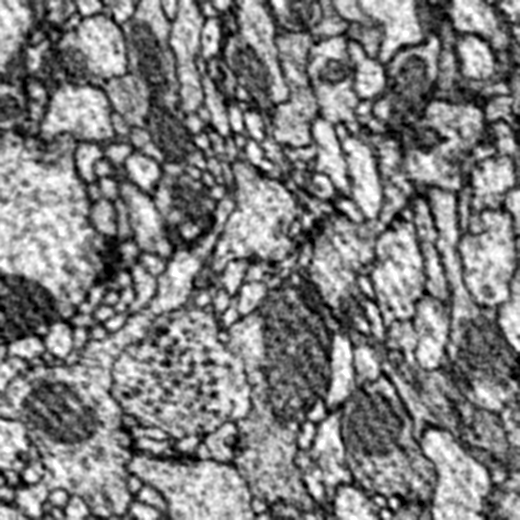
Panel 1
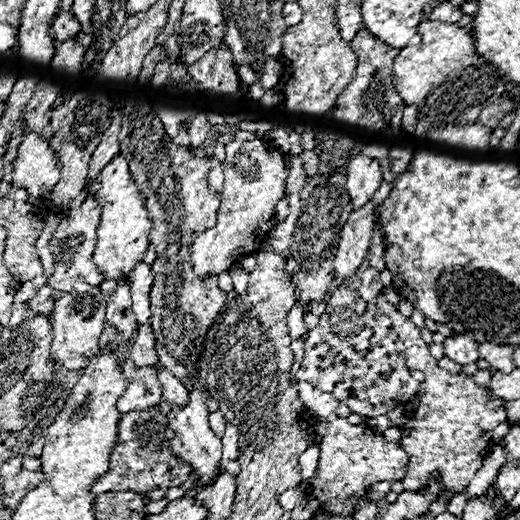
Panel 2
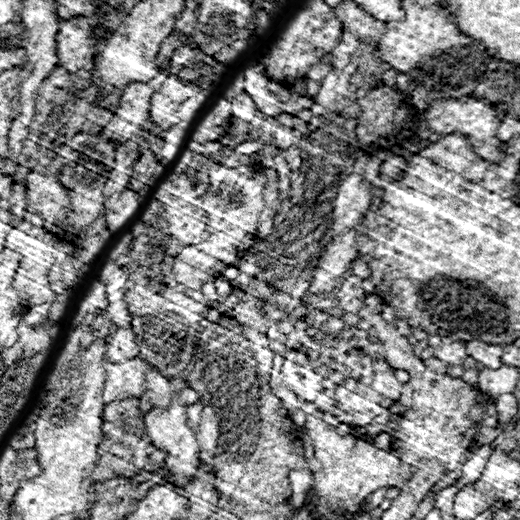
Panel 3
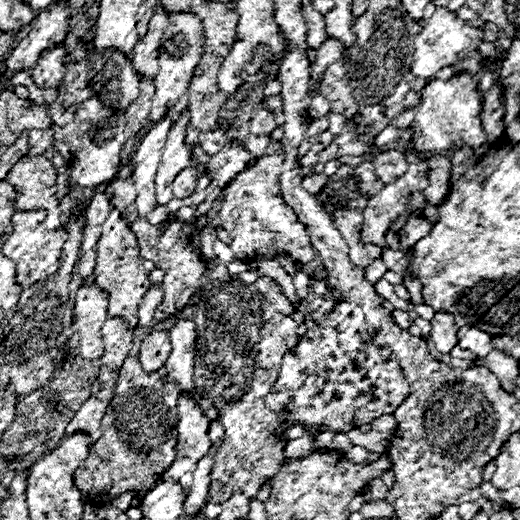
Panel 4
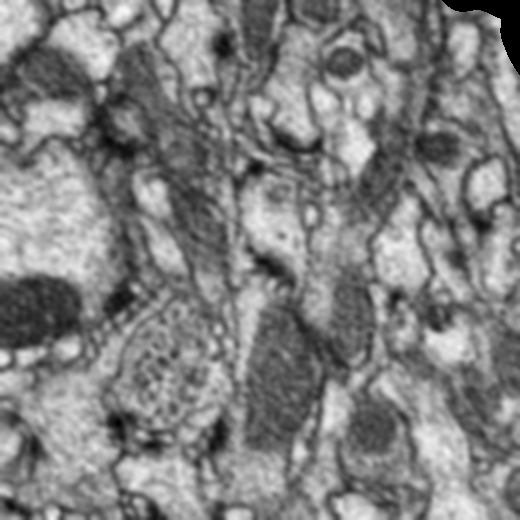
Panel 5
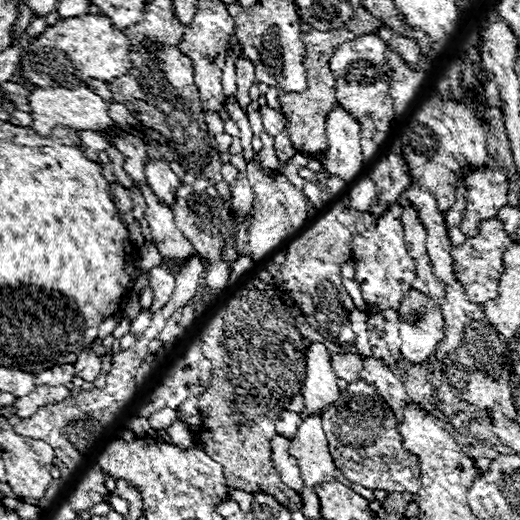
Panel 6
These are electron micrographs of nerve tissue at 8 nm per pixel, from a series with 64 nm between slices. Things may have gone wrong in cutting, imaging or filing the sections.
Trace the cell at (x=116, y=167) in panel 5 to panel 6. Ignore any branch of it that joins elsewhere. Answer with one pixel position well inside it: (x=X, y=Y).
(x=123, y=197)

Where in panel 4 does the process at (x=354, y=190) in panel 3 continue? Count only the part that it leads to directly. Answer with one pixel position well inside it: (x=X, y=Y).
(x=389, y=164)

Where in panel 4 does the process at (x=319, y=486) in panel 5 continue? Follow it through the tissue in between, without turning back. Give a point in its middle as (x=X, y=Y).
(x=192, y=426)

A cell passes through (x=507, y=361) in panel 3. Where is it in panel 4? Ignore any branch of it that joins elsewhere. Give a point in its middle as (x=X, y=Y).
(x=519, y=346)

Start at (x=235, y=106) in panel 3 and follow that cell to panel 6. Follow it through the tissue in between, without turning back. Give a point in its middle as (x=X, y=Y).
(x=285, y=149)

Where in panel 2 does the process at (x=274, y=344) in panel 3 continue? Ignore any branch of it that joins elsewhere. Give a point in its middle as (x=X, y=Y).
(x=294, y=320)

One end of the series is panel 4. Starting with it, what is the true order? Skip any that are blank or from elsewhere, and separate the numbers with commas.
4, 1, 6, 5, 2, 3

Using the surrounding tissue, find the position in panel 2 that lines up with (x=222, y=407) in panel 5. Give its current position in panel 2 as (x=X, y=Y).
(x=301, y=392)

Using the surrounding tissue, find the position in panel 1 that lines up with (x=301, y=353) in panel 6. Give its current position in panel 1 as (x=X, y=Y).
(x=326, y=355)

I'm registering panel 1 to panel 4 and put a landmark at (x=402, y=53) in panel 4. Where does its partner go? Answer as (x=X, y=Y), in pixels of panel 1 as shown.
(x=131, y=55)

